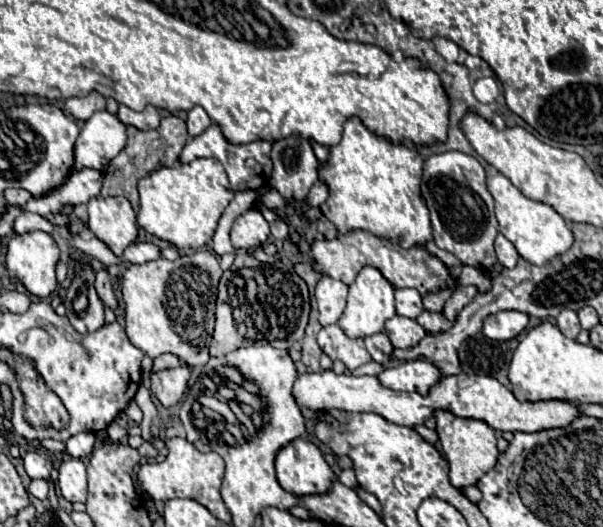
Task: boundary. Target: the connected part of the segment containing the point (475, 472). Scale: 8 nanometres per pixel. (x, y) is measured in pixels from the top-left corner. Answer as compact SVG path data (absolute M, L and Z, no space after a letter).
M445 409L435 411L435 421L437 421L437 433L439 433L439 441L441 441L445 459L449 461L451 485L457 489L475 485L481 479L481 475L485 475L497 463L499 451L497 451L495 431L485 421L461 419Z

